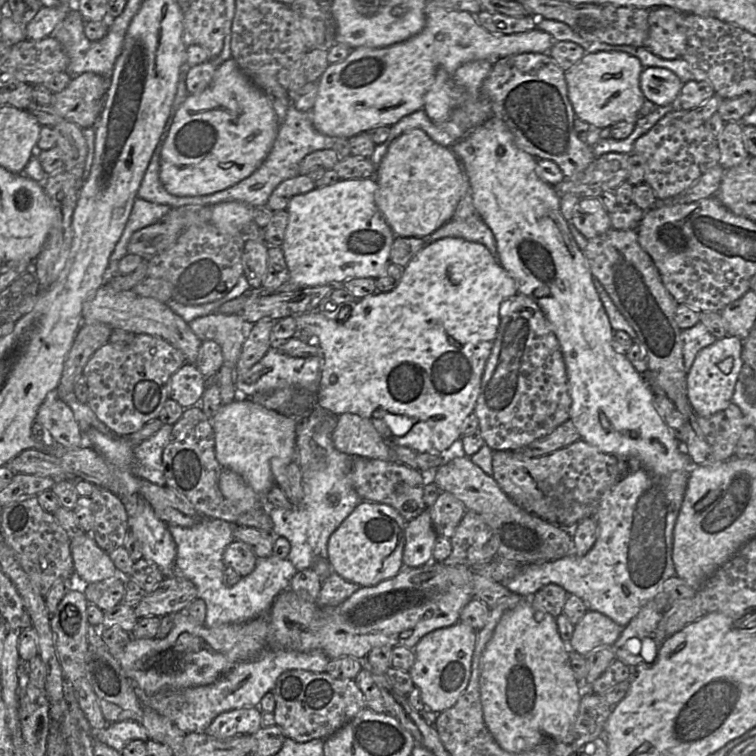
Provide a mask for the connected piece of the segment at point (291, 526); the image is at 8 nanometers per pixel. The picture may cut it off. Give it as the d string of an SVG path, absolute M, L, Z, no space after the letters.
M316 403L310 416L299 425L296 460L302 473L303 498L289 509L269 507L272 533L290 542L287 559L297 571L311 568L318 557L327 558L331 534L362 501L351 480L353 457L338 451L331 439L337 417Z

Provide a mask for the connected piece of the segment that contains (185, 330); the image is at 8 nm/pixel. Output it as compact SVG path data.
M106 285L96 290L84 303L82 324L103 323L113 330L121 329L133 334L157 336L182 352L186 362L195 364L202 341L193 333L189 323L174 313L166 303L139 296L132 290L114 291Z

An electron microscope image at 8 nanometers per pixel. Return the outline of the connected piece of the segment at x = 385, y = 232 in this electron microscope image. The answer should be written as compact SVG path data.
M373 178L366 179L349 179L349 180L339 180L338 182L324 187L319 187L313 189L312 191L296 195L291 198L288 207L288 225L286 227L286 232L284 236L283 244L281 245L284 258L290 273L289 281L297 284L299 287L308 288L321 285L328 285L332 281L345 282L354 278L373 278L377 279L381 276L387 265L390 263L390 250L392 243L395 239L395 235L391 228L385 221L382 213L378 209L375 203L375 193L378 189L378 184Z

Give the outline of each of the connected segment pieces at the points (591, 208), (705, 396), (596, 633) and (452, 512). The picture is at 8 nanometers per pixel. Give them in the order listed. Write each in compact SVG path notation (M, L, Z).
M598 198L580 199L571 222L586 239L597 237L612 227L609 213Z
M726 335L697 353L686 375L687 397L697 416L710 417L732 402L735 384L744 363L742 345L743 341L738 337Z
M592 610L574 625L571 639L567 643L570 650L584 656L602 645L612 646L619 638L623 627L608 616Z
M442 491L435 503L427 509L437 536L450 539L462 520L466 508L451 493Z

